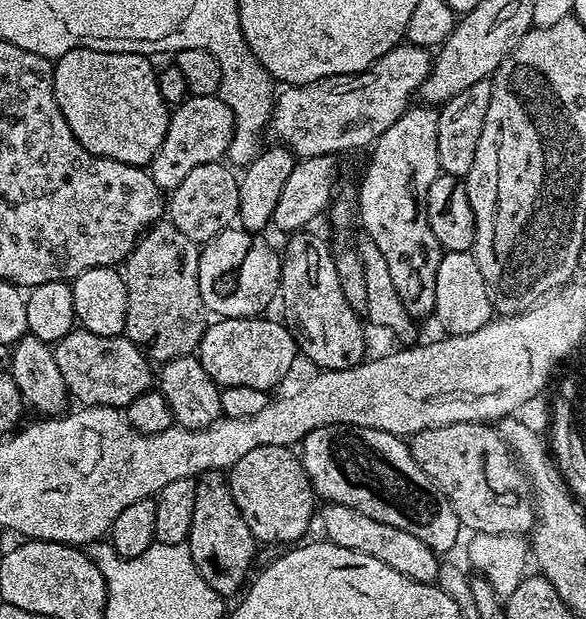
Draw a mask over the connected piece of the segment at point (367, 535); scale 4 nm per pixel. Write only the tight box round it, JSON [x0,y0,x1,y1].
[319,503,439,582]

